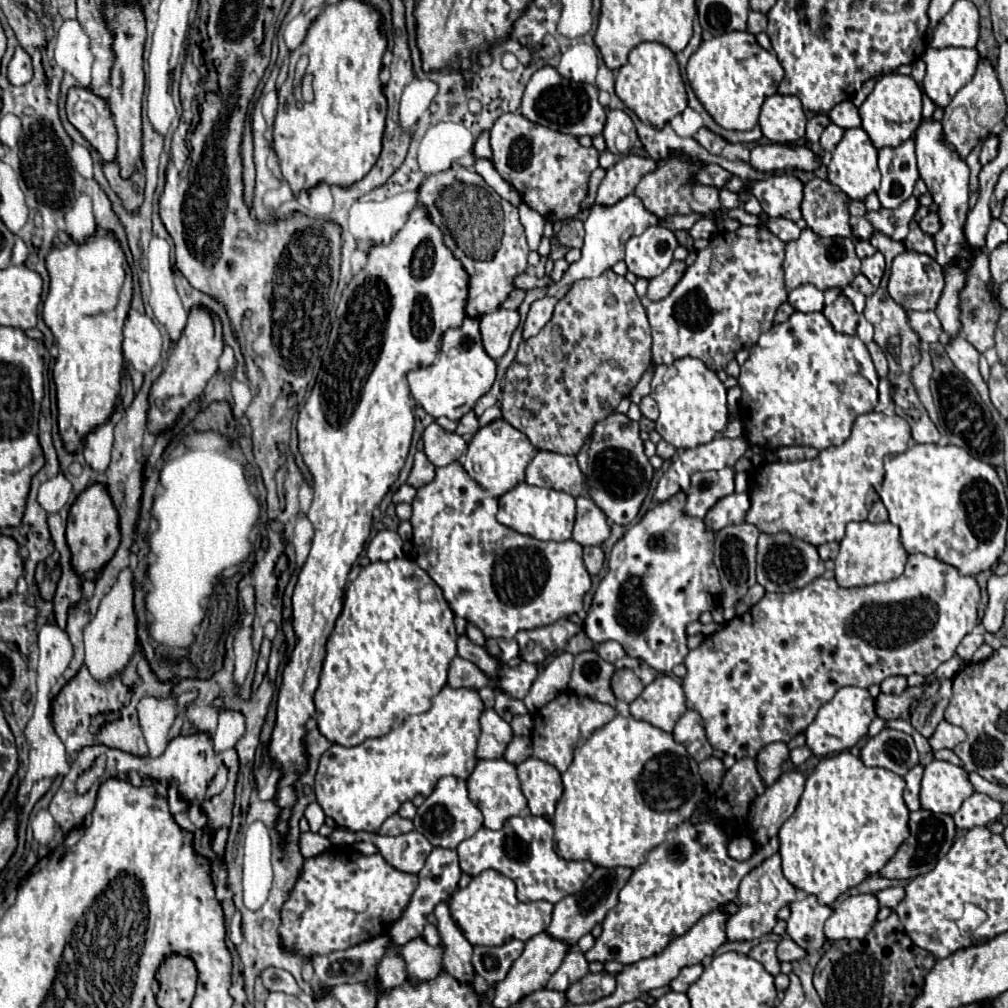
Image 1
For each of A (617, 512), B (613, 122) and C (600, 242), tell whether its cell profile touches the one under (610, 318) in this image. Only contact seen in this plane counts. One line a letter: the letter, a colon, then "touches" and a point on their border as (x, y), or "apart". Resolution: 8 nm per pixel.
A: touches (598, 422)
B: apart
C: touches (589, 277)

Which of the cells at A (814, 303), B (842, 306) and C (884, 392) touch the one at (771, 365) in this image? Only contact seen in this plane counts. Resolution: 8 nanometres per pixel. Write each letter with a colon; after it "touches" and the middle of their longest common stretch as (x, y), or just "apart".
A: touches (808, 312)
B: touches (834, 328)
C: touches (877, 393)

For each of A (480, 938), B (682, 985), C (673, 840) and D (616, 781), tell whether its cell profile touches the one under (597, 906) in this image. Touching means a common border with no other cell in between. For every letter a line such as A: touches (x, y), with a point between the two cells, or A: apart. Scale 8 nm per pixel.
A: touches (550, 919)
B: apart
C: touches (617, 897)
D: touches (614, 867)

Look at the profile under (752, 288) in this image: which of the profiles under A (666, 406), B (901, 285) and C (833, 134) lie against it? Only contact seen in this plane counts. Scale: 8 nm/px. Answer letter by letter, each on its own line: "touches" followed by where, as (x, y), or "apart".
A: touches (695, 358)
B: apart
C: apart

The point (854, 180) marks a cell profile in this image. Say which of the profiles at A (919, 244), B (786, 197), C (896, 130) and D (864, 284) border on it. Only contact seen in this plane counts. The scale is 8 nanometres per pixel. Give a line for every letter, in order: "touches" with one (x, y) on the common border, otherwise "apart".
A: apart
B: apart
C: touches (869, 138)
D: apart

